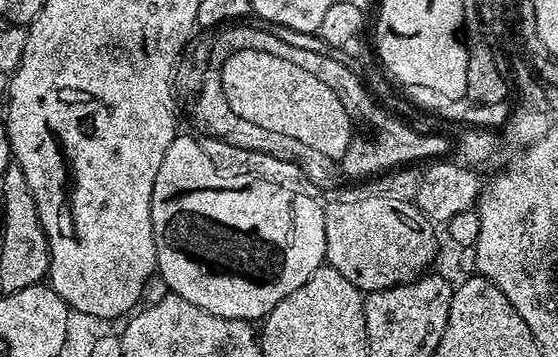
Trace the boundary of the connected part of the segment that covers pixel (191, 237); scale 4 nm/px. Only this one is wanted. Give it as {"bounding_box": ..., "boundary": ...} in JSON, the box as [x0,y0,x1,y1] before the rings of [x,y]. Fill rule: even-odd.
{"bounding_box":[151,135,327,322],"boundary":[[[178,135],[173,139],[173,143],[169,143],[169,151],[165,151],[165,159],[161,159],[161,167],[157,171],[157,179],[153,183],[153,199],[151,200],[151,218],[153,219],[153,239],[155,240],[155,264],[157,273],[163,279],[166,288],[170,292],[175,293],[181,299],[189,299],[189,303],[194,303],[196,307],[201,307],[201,311],[209,311],[209,315],[221,315],[225,319],[241,319],[242,321],[258,322],[273,311],[273,307],[277,303],[281,303],[281,299],[285,299],[289,295],[293,295],[293,291],[297,291],[297,287],[301,287],[301,283],[305,283],[313,275],[313,271],[317,271],[319,266],[324,264],[327,252],[325,251],[325,215],[323,214],[324,206],[311,205],[311,201],[307,201],[307,197],[291,197],[291,193],[283,193],[283,189],[275,189],[275,185],[263,185],[263,181],[251,181],[251,177],[235,177],[235,181],[223,181],[223,177],[215,177],[215,169],[211,169],[211,165],[207,165],[207,157],[203,157],[203,153],[199,153],[199,149],[195,149],[195,145],[191,145],[191,137],[188,141],[182,141]]]}

